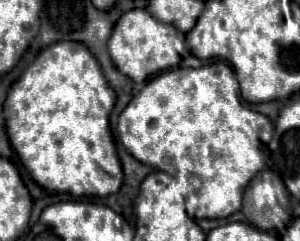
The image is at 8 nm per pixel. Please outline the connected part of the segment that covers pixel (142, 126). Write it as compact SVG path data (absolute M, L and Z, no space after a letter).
M226 63L190 69L178 67L152 77L128 103L118 119L118 133L126 151L154 171L170 173L184 197L186 215L198 225L201 219L222 219L236 213L250 179L266 167L266 143L274 133L268 117L244 107L238 97L238 81Z

